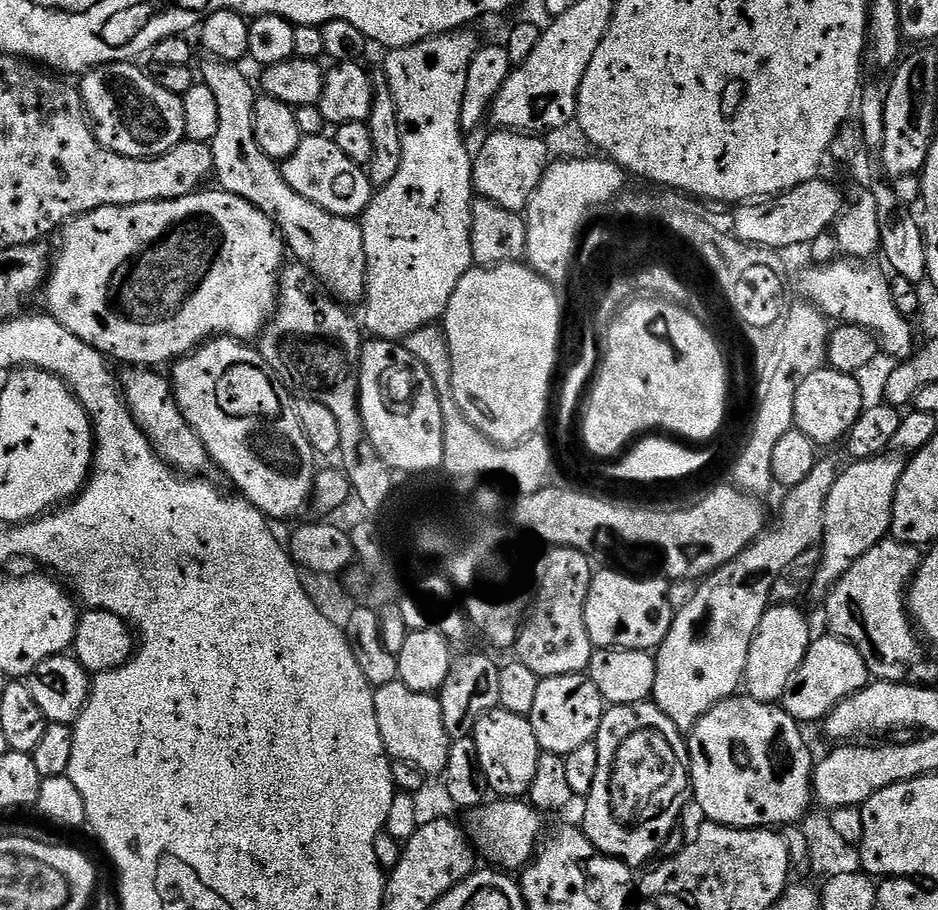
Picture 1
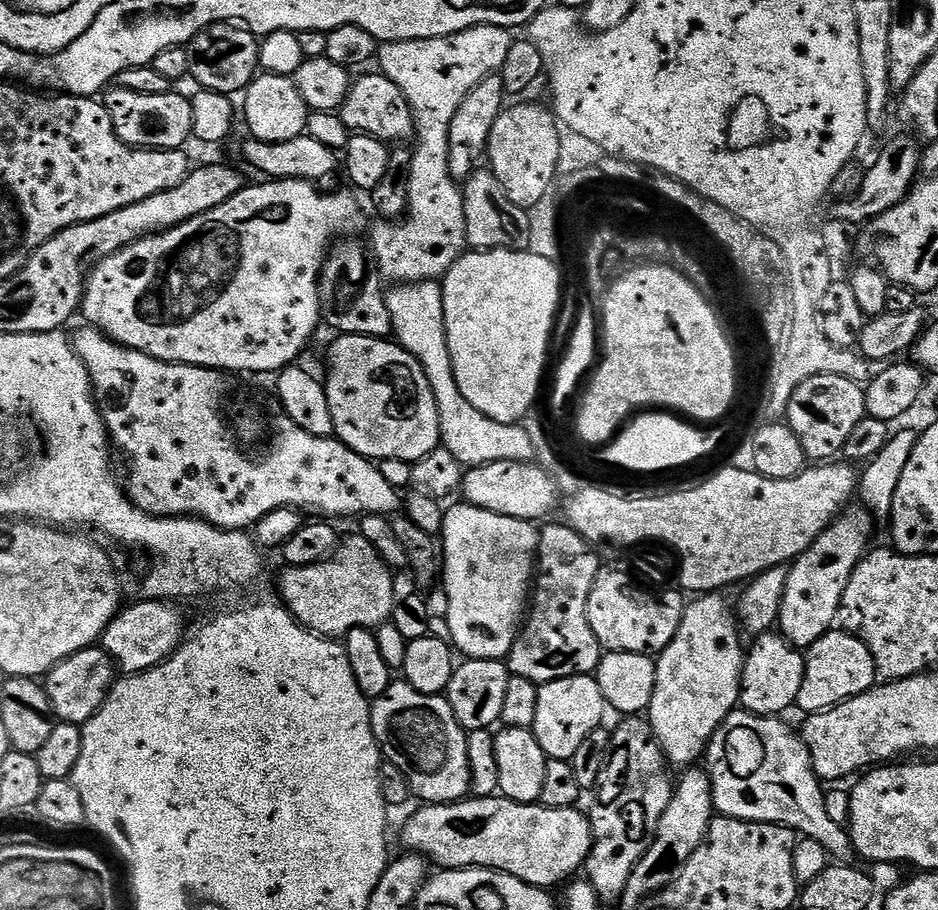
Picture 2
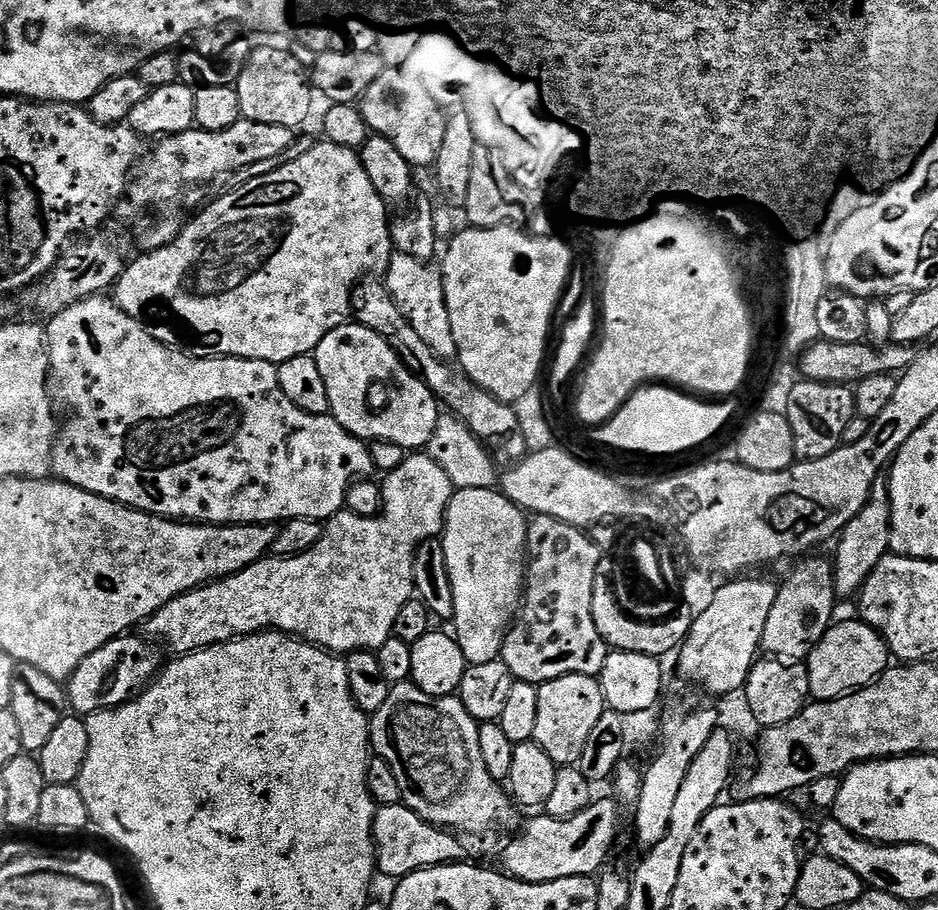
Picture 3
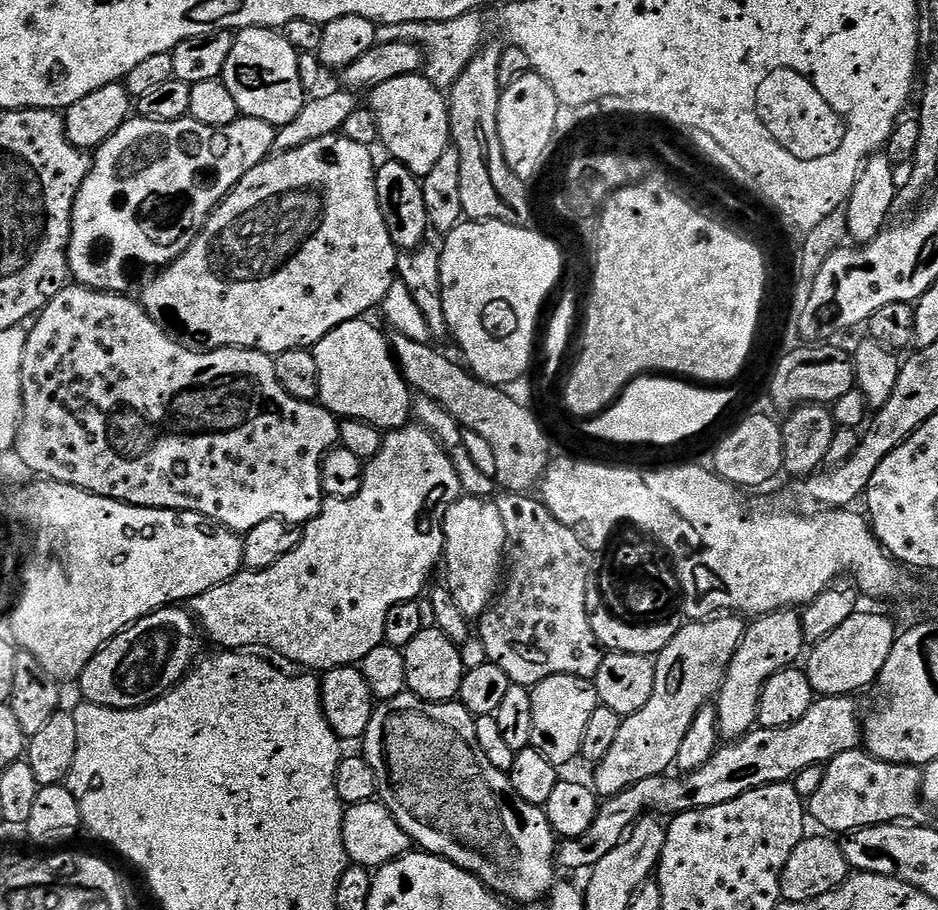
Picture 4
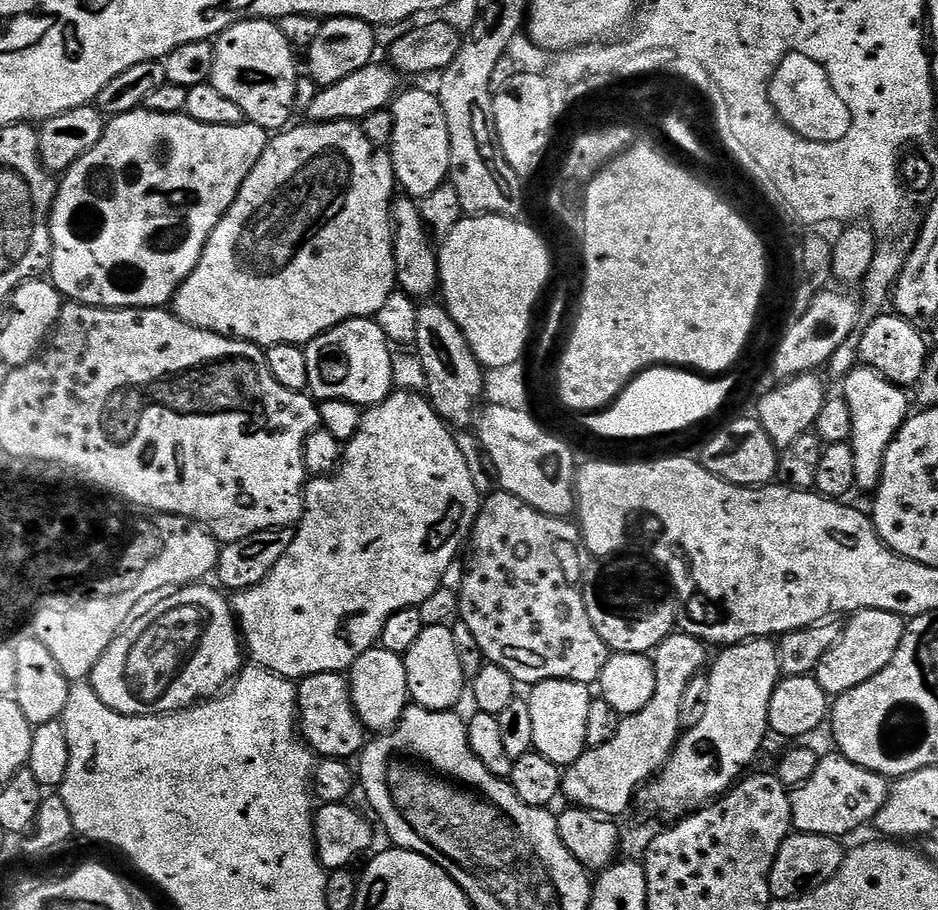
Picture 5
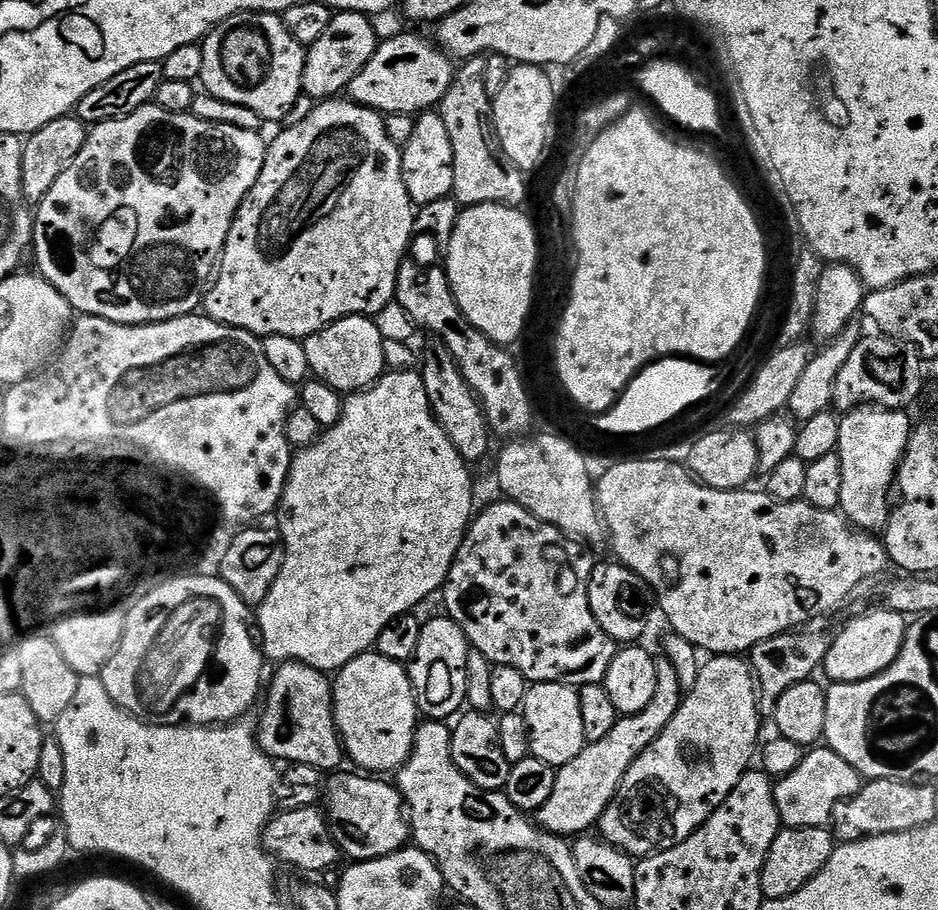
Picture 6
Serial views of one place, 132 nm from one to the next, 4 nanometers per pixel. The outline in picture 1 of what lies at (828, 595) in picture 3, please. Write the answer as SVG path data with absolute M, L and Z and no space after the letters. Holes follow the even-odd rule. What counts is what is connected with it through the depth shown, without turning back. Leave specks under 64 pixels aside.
M892 454L875 456L872 460L858 460L849 463L849 468L839 473L836 482L832 487L826 500L826 510L824 511L824 539L822 549L824 553L820 556L820 569L817 567L814 572L814 585L821 594L827 593L832 585L836 584L870 550L881 540L889 535L892 526L892 511L894 510L894 494L898 482L904 473L905 461Z

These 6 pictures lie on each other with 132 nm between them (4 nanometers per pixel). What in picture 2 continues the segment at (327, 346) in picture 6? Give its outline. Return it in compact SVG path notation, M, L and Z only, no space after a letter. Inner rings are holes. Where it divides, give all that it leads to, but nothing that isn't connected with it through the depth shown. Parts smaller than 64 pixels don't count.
M343 334L335 338L328 352L328 380L324 384L330 402L330 418L334 418L335 439L373 462L386 458L417 462L441 447L438 406L419 362L388 338Z

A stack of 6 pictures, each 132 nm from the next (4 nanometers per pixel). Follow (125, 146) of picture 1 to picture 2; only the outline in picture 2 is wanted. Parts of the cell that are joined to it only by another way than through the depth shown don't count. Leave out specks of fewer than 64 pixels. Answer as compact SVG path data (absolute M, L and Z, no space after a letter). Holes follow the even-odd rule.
M113 87L102 102L108 107L118 138L131 148L183 149L184 143L192 136L192 101L187 95L179 96L178 92L138 94L125 88Z

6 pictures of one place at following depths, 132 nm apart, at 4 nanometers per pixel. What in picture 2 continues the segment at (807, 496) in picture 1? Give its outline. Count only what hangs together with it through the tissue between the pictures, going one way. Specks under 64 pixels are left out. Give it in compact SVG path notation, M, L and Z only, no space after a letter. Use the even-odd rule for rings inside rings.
M723 591L697 595L684 609L678 634L655 657L656 681L654 698L650 702L646 719L664 751L669 765L676 770L687 770L708 751L708 743L731 712L737 711L740 702L740 679L744 669L746 644L740 641L742 629L734 611L733 601L728 601Z

